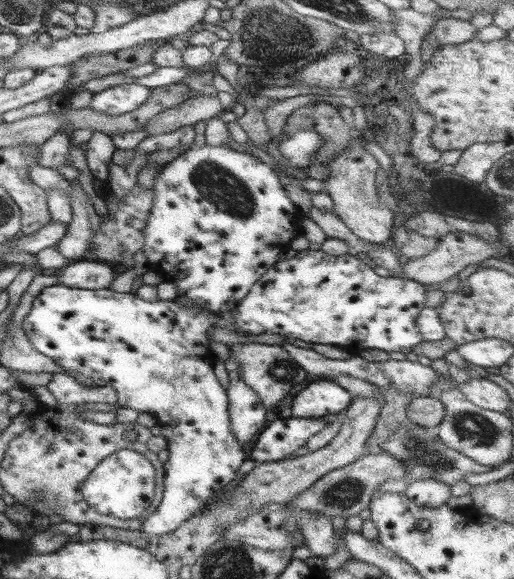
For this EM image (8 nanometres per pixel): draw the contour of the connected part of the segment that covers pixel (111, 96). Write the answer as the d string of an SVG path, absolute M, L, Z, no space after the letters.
M127 83L93 94L88 107L107 115L123 115L123 113L135 111L149 95L150 89Z

